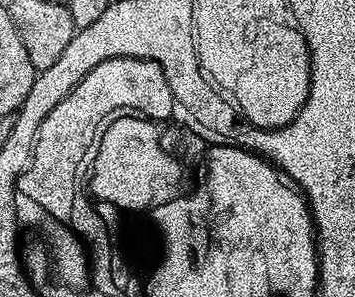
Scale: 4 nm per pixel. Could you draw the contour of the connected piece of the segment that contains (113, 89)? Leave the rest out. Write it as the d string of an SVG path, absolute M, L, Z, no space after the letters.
M114 58L97 64L97 68L93 68L93 72L89 72L89 76L49 112L49 116L45 116L31 164L19 178L17 190L37 200L56 223L69 224L77 214L91 208L93 202L85 183L101 144L95 122L99 122L107 110L115 110L115 106L143 106L147 114L159 114L161 124L165 116L175 114L177 110L169 80L165 80L165 72L155 62L147 58Z

